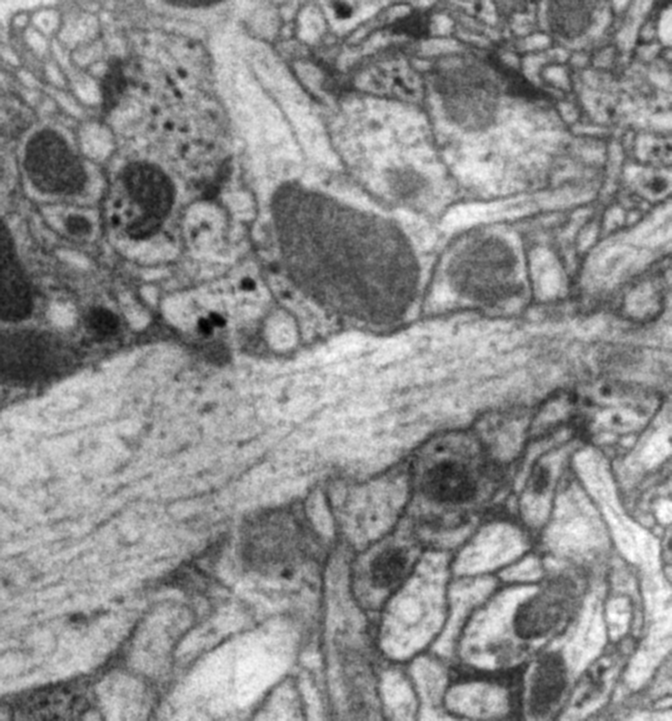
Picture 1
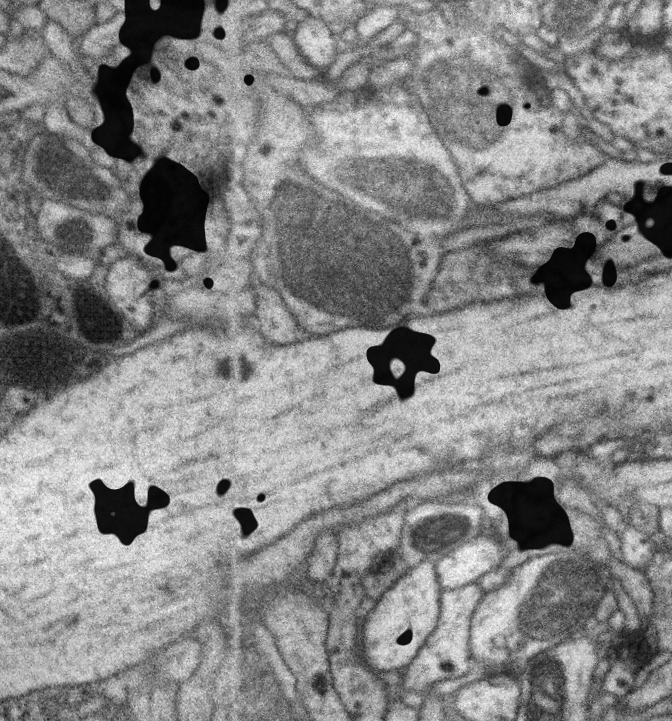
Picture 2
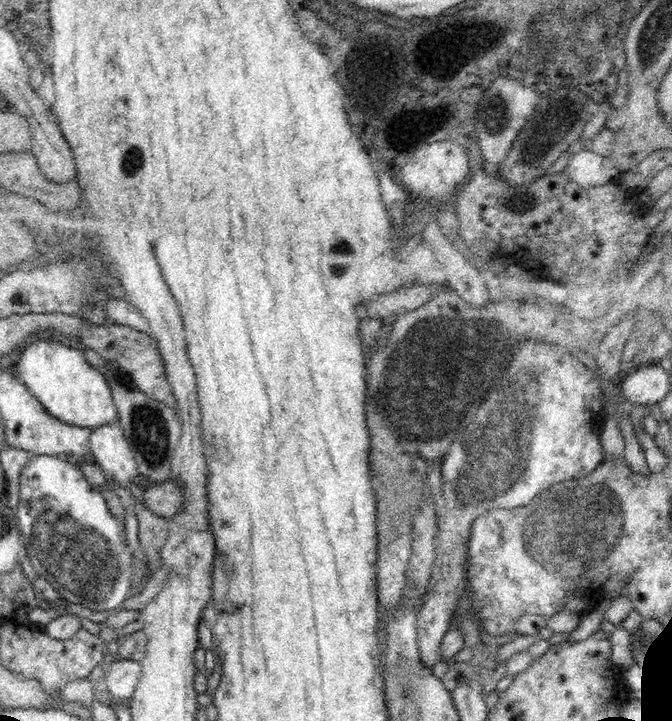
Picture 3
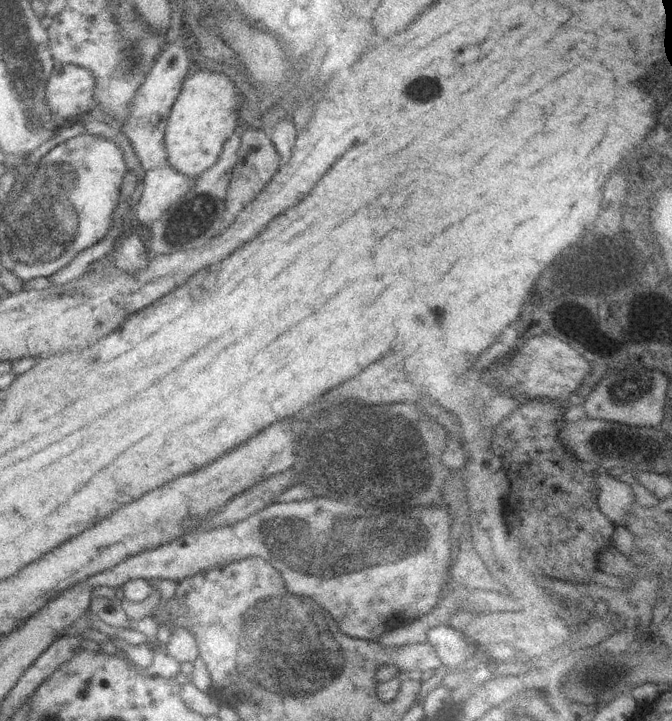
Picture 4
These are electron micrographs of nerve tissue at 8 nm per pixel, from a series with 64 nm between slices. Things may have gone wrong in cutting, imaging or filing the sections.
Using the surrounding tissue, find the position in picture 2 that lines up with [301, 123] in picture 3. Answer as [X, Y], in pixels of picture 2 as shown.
[105, 427]

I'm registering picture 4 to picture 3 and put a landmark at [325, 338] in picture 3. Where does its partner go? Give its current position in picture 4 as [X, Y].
[351, 340]

